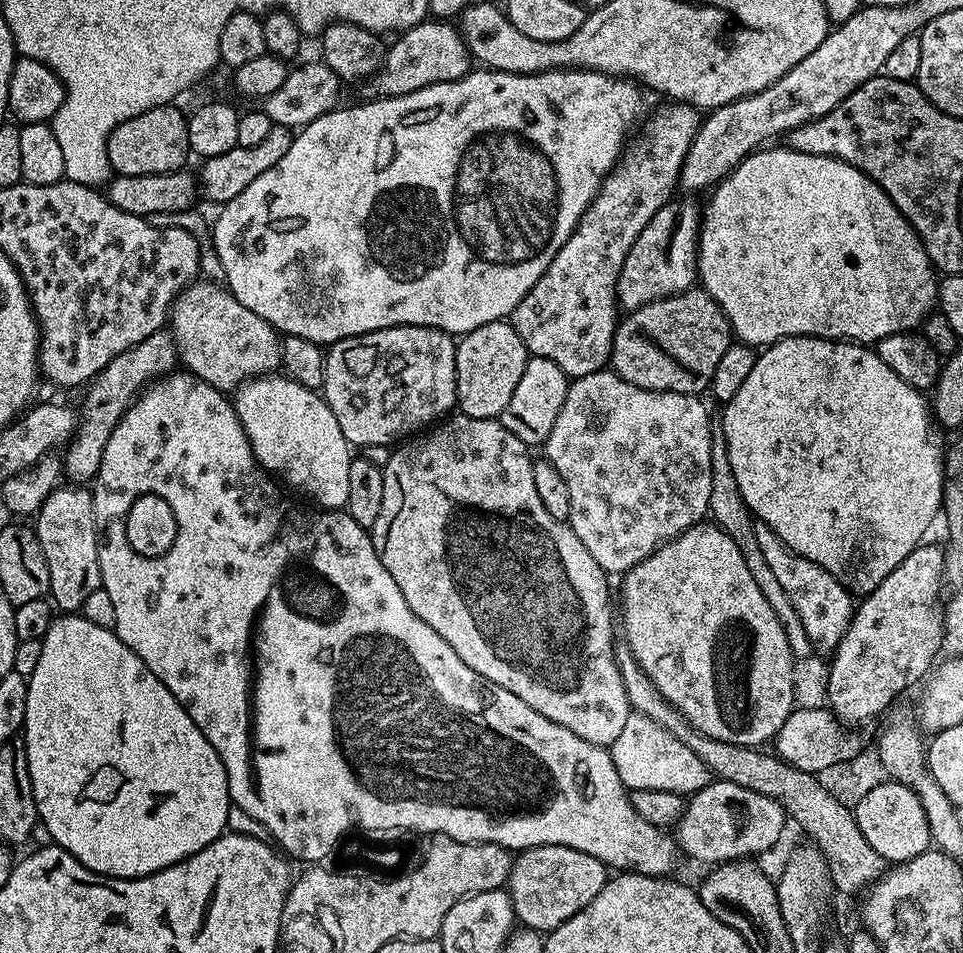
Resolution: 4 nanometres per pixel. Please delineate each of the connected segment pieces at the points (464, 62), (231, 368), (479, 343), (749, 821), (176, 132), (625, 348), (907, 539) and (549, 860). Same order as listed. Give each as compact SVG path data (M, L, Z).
M436 18L425 19L423 24L405 28L395 37L393 44L387 45L382 63L371 77L370 85L377 97L405 96L414 90L434 86L438 82L454 82L468 75L470 57L464 39L460 37L459 27L452 28L448 22Z
M193 282L177 296L170 313L170 331L179 361L193 376L228 394L257 376L275 373L281 367L281 337L275 328L246 310L227 287L211 282Z
M507 319L486 322L486 326L478 326L478 330L470 330L459 337L456 345L456 408L470 418L495 420L500 417L522 378L522 370L526 370L529 355L528 347L522 338L518 338L518 330L514 330Z
M713 779L702 790L693 792L687 797L682 818L674 826L676 847L692 860L707 866L719 866L729 860L747 860L759 857L759 852L768 852L780 840L784 832L786 813L784 807L774 798L766 798L766 794L758 794L754 790L746 790L746 786L734 786L734 782Z
M170 103L146 110L146 114L138 114L138 118L130 118L113 130L108 138L108 157L115 175L166 174L185 167L186 116L176 112L176 107L175 103Z
M689 290L627 313L616 326L610 368L642 390L694 396L709 389L714 369L731 343L731 328L721 308L707 292Z
M791 336L767 345L757 355L754 370L742 382L738 394L730 398L724 405L724 437L728 447L730 466L734 470L734 478L738 482L738 490L742 490L742 498L749 512L756 520L766 522L774 534L792 552L802 554L802 558L810 558L810 562L818 562L822 570L830 570L838 582L853 597L869 596L882 582L886 582L889 574L894 574L898 566L919 548L924 536L942 512L944 502L944 462L946 459L946 440L940 437L933 409L924 401L925 393L921 389L910 386L878 358L875 347L854 344L851 340L827 340L817 336Z
M534 846L513 859L506 891L517 921L534 932L547 934L562 926L578 910L598 898L598 890L610 879L610 869L598 858L570 846Z

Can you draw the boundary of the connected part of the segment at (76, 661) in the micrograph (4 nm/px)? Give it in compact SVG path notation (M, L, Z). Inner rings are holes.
M60 614L53 619L50 630L42 641L42 658L38 660L38 667L34 674L27 677L28 693L26 694L26 718L22 729L22 739L26 746L26 762L30 766L30 782L34 790L36 815L38 820L46 824L53 838L53 845L66 850L82 866L86 866L99 876L111 876L113 880L137 880L143 876L153 876L156 872L166 870L210 846L218 837L224 835L228 824L228 779L226 766L222 766L222 758L218 758L218 750L206 742L206 734L194 726L194 718L186 714L186 710L154 678L154 674L134 654L134 650L127 648L116 637L115 631L102 626L88 623L82 614Z

